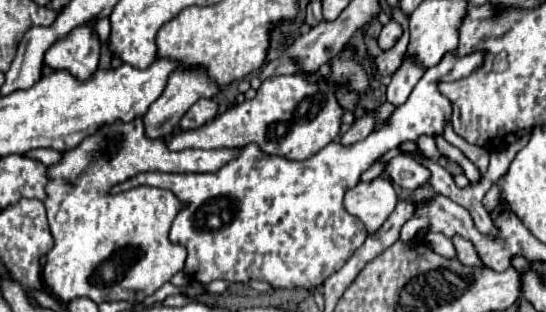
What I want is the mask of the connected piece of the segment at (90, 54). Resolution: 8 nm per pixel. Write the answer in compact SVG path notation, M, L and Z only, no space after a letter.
M77 27L63 41L49 47L43 65L51 71L67 69L69 73L75 73L75 77L91 77L97 69L99 49L101 43L91 27Z

